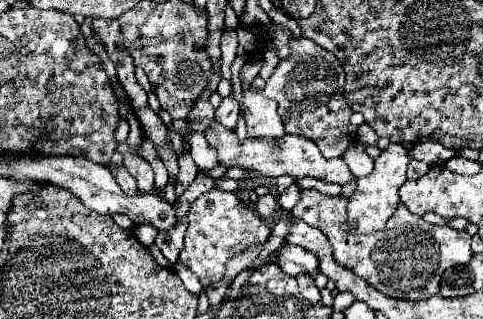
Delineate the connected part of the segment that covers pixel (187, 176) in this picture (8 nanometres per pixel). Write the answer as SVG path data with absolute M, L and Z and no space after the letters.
M185 142L185 148L187 148L187 154L183 158L179 158L179 174L177 174L177 180L175 180L175 192L185 192L187 186L197 176L197 166L195 166L193 158L189 156L187 142Z

